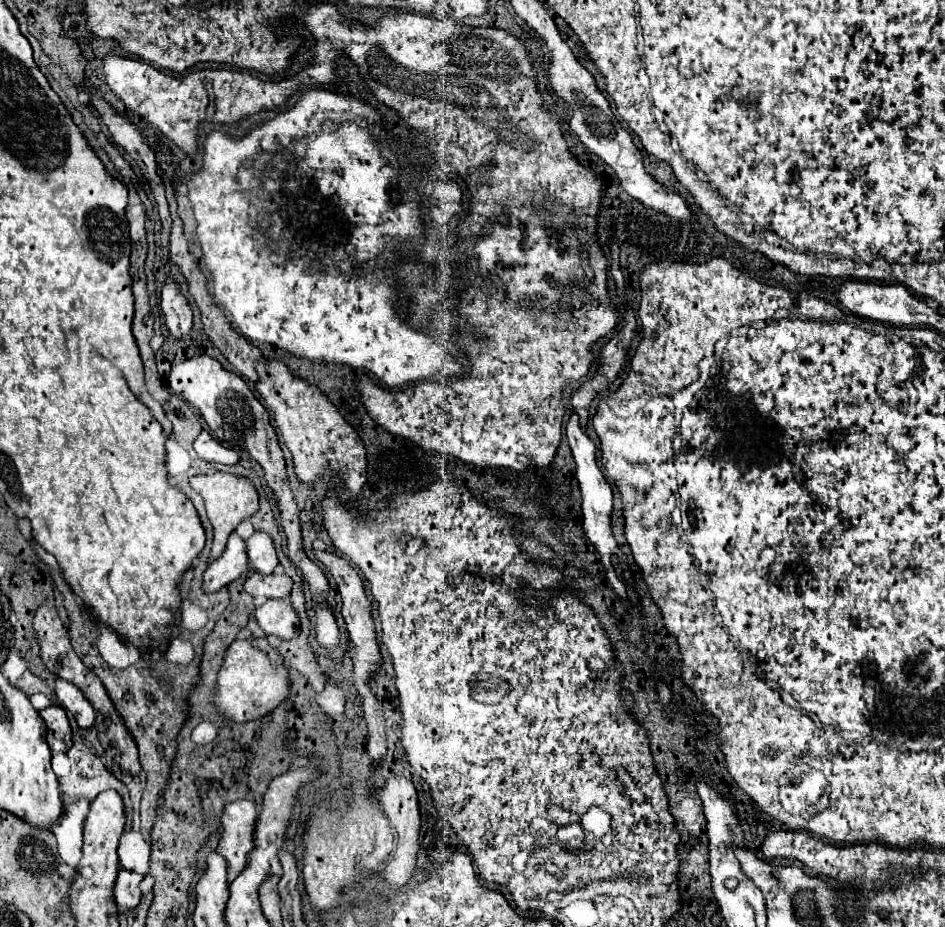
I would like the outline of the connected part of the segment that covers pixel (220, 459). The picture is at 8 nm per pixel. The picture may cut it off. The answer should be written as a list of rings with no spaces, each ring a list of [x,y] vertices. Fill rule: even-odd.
[[[201,431],[193,443],[193,449],[199,459],[209,461],[209,463],[223,463],[223,465],[233,465],[239,461],[237,451],[225,449],[221,443],[217,443],[207,431]]]

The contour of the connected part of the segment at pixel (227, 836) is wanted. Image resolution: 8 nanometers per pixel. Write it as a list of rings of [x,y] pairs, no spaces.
[[[239,799],[235,803],[227,803],[221,815],[221,839],[217,849],[225,859],[229,859],[229,883],[241,873],[245,867],[247,853],[253,849],[253,823],[257,821],[259,807],[251,799]]]

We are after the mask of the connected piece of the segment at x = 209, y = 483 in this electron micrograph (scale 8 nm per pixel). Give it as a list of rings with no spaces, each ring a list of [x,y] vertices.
[[[217,471],[217,473],[209,473],[209,475],[195,475],[195,477],[189,479],[189,483],[203,497],[207,517],[209,517],[211,527],[213,527],[213,547],[211,547],[211,553],[209,553],[209,563],[211,563],[223,553],[223,549],[227,545],[227,539],[235,531],[235,527],[243,519],[257,513],[259,495],[257,495],[257,489],[249,483],[249,479],[237,477],[237,475],[231,475],[231,473],[219,473]]]

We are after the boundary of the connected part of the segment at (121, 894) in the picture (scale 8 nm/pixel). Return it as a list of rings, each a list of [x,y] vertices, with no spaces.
[[[119,871],[117,881],[115,881],[115,901],[119,911],[135,909],[141,901],[141,889],[139,883],[143,881],[143,875],[133,873],[133,871]]]

